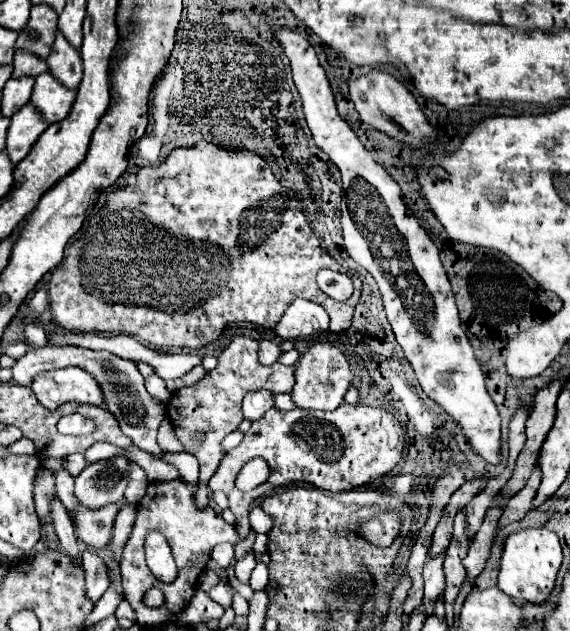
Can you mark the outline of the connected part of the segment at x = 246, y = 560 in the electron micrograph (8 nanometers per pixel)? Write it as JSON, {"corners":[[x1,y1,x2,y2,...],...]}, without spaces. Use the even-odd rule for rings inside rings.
{"corners":[[248,551,248,553,236,563,236,567,234,567,234,575,236,575,236,579,240,579,242,583,248,583,250,573,252,573,254,567,256,567,256,559,254,559,252,551]]}

